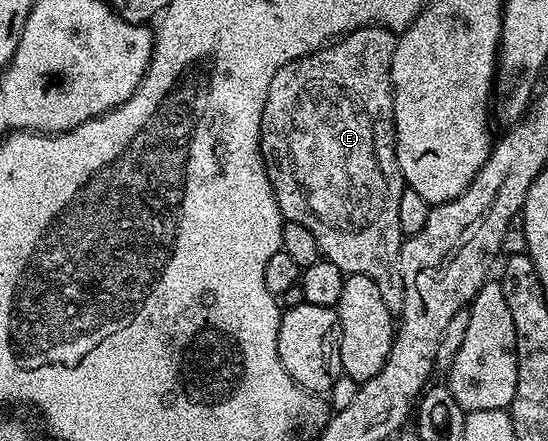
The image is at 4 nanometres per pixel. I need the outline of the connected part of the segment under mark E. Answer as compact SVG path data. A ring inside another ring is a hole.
M383 25L360 27L350 31L339 41L325 46L319 51L292 59L274 75L270 89L267 93L266 105L260 118L260 151L267 169L268 180L271 181L272 190L276 200L279 201L281 216L290 223L305 225L320 246L323 258L330 260L338 269L348 275L365 275L376 281L382 293L382 301L386 301L386 309L399 313L404 304L404 286L400 276L400 251L404 236L399 224L399 202L406 189L404 175L400 171L396 153L396 123L393 121L393 95L392 95L392 63L397 36Z

